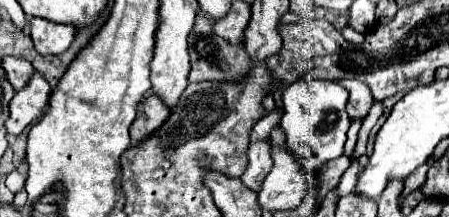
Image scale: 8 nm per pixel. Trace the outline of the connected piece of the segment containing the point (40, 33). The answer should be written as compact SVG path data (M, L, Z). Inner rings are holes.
M31 18L29 36L39 54L59 56L71 46L75 38L75 28L69 28L65 24L53 24L45 18Z

